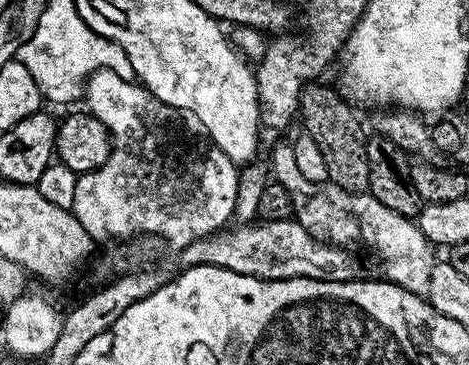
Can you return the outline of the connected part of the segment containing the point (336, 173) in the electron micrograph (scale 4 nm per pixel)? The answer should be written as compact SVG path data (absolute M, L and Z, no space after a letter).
M317 84L302 85L299 91L299 114L301 110L304 133L315 140L315 144L319 144L323 164L327 164L328 181L353 194L368 191L369 165L365 155L362 119L357 119L357 114L353 111L356 109L334 87L333 91L329 86L313 85Z

